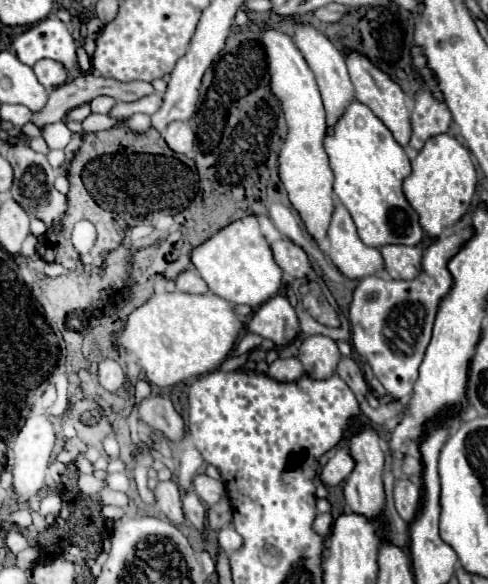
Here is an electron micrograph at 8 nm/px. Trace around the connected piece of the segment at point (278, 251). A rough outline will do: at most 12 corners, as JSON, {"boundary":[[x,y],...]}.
{"boundary":[[287,238],[271,242],[275,262],[289,278],[311,270],[303,248]]}

